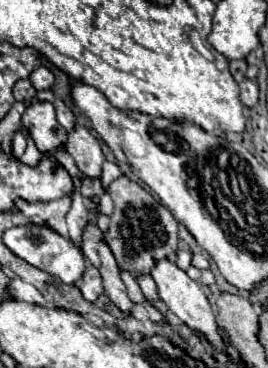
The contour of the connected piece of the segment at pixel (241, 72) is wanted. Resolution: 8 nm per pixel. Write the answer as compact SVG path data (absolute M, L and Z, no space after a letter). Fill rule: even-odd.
M230 60L230 72L232 72L232 76L234 76L236 82L242 82L244 80L246 68L248 68L246 60Z

